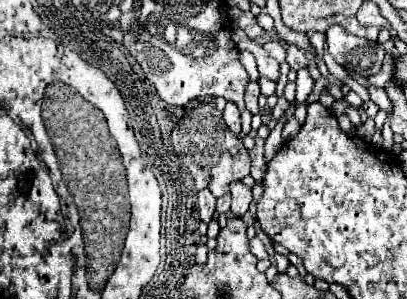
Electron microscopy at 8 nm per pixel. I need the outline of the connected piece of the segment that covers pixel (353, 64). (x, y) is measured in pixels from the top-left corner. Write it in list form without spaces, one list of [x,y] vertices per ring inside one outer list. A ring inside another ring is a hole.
[[[330,26],[326,30],[326,40],[330,56],[344,68],[362,76],[376,74],[384,62],[384,50],[378,42],[352,36],[340,26]]]

